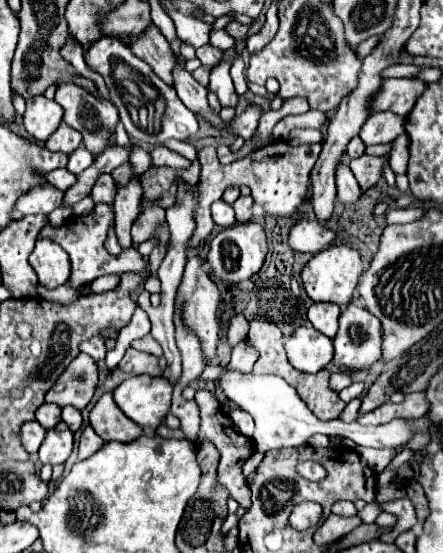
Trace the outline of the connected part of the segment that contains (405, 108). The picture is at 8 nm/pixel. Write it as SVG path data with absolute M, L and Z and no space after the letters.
M385 79L379 93L375 93L375 101L371 103L371 113L377 111L393 111L399 117L407 117L413 109L419 93L423 93L425 83L419 79Z

